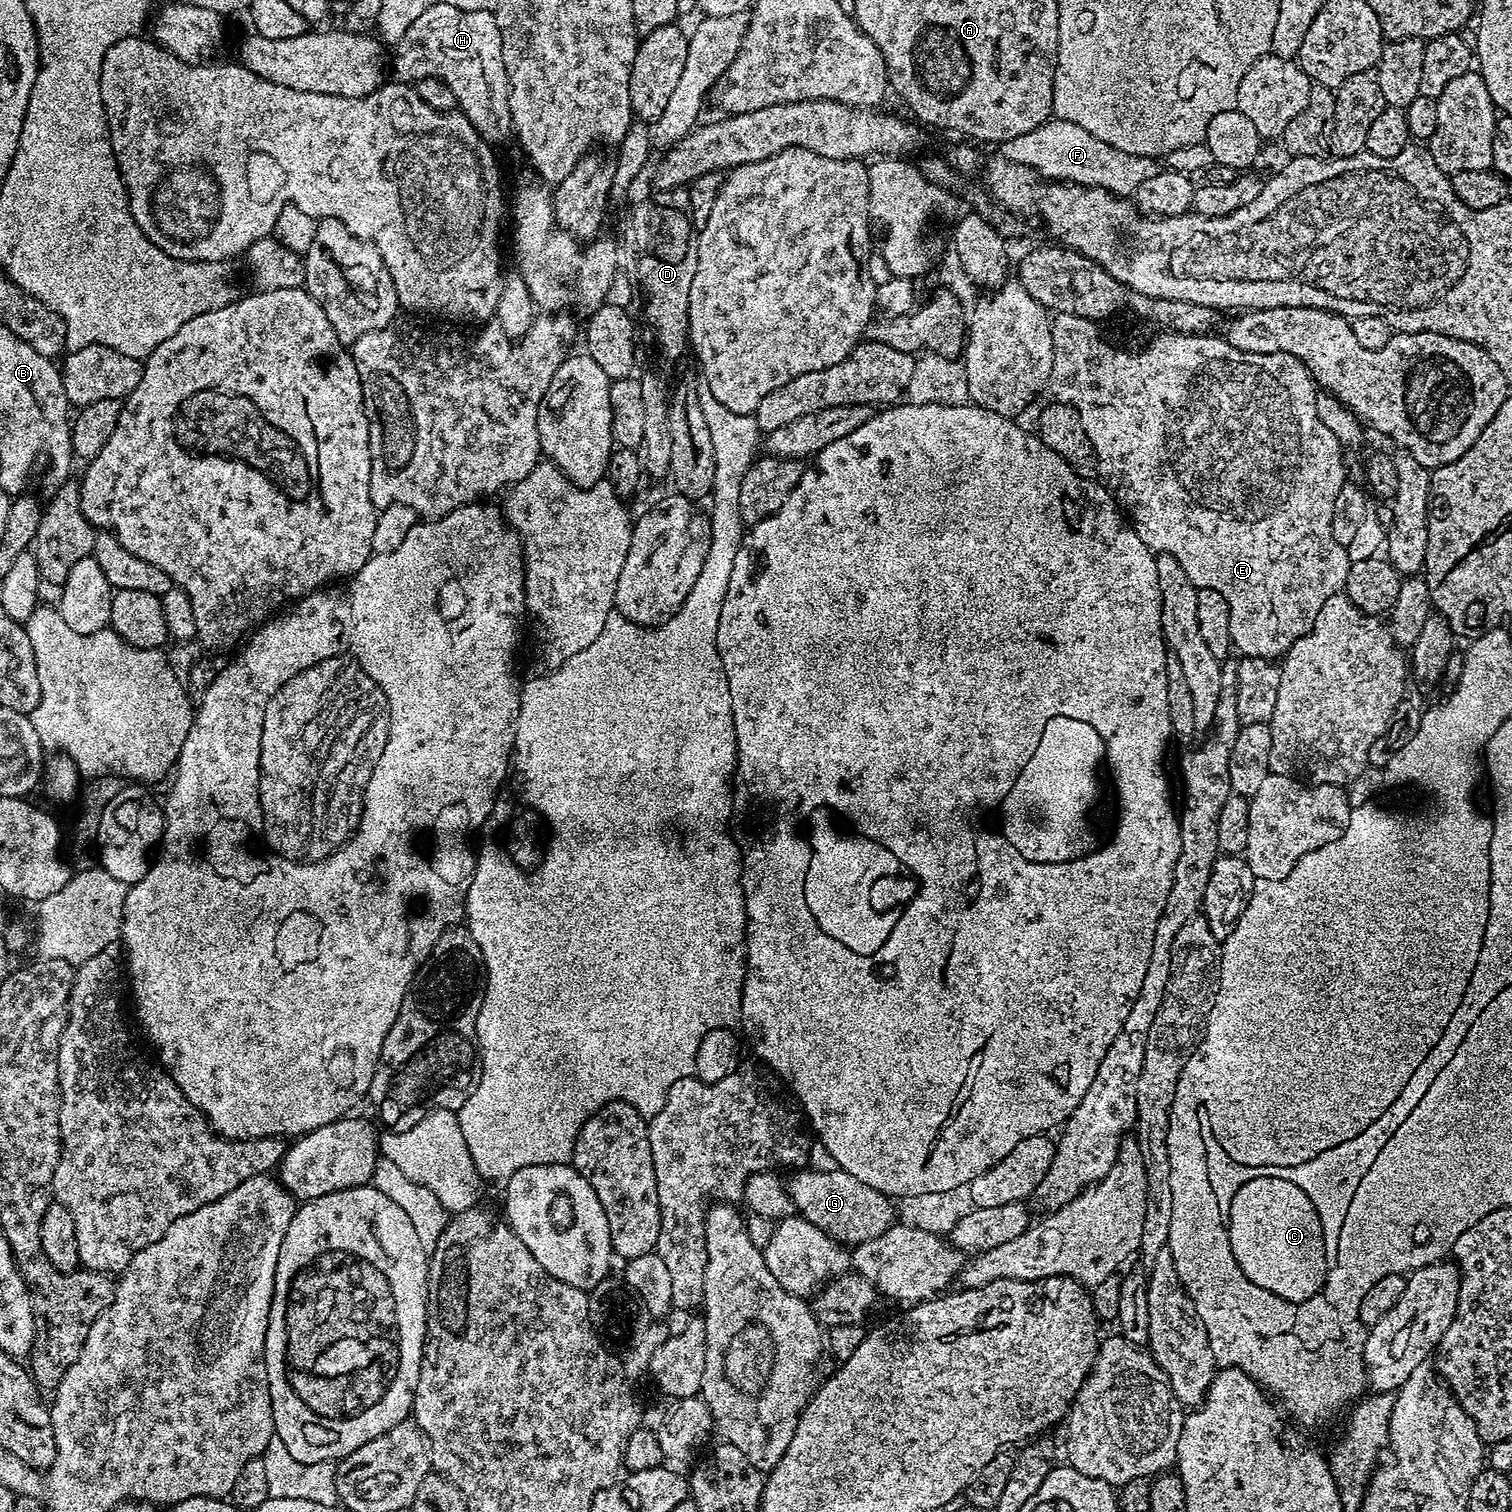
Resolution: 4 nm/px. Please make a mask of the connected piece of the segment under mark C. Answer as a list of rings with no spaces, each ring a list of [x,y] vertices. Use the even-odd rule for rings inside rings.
[[[1254,1176],[1244,1182],[1238,1190],[1232,1224],[1226,1229],[1238,1270],[1247,1274],[1250,1286],[1280,1302],[1312,1298],[1314,1290],[1322,1286],[1330,1264],[1330,1260],[1322,1260],[1322,1250],[1328,1250],[1328,1242],[1320,1212],[1316,1212],[1306,1194],[1290,1186],[1290,1180]]]

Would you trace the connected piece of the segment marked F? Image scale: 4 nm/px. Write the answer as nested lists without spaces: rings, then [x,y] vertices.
[[[1055,118],[1038,126],[1038,130],[1030,130],[1030,134],[1010,138],[1002,145],[1002,155],[1006,160],[1034,169],[1043,179],[1085,184],[1087,188],[1101,188],[1121,198],[1131,197],[1146,178],[1154,178],[1154,174],[1162,171],[1159,159],[1126,154],[1126,150],[1118,150],[1110,146],[1110,142],[1102,142],[1102,138],[1094,138],[1090,130]]]

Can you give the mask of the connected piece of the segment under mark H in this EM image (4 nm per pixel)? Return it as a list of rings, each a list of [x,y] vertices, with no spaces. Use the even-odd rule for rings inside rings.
[[[437,2],[434,6],[425,8],[414,22],[410,22],[410,30],[402,34],[402,38],[394,45],[396,57],[391,57],[390,68],[396,71],[395,79],[400,82],[409,80],[415,82],[422,78],[438,78],[454,90],[456,108],[464,113],[476,128],[481,141],[496,146],[499,140],[504,140],[513,131],[512,115],[508,105],[508,75],[502,62],[502,36],[498,34],[498,22],[492,12],[474,10],[463,12],[461,8],[450,6],[446,2]]]

